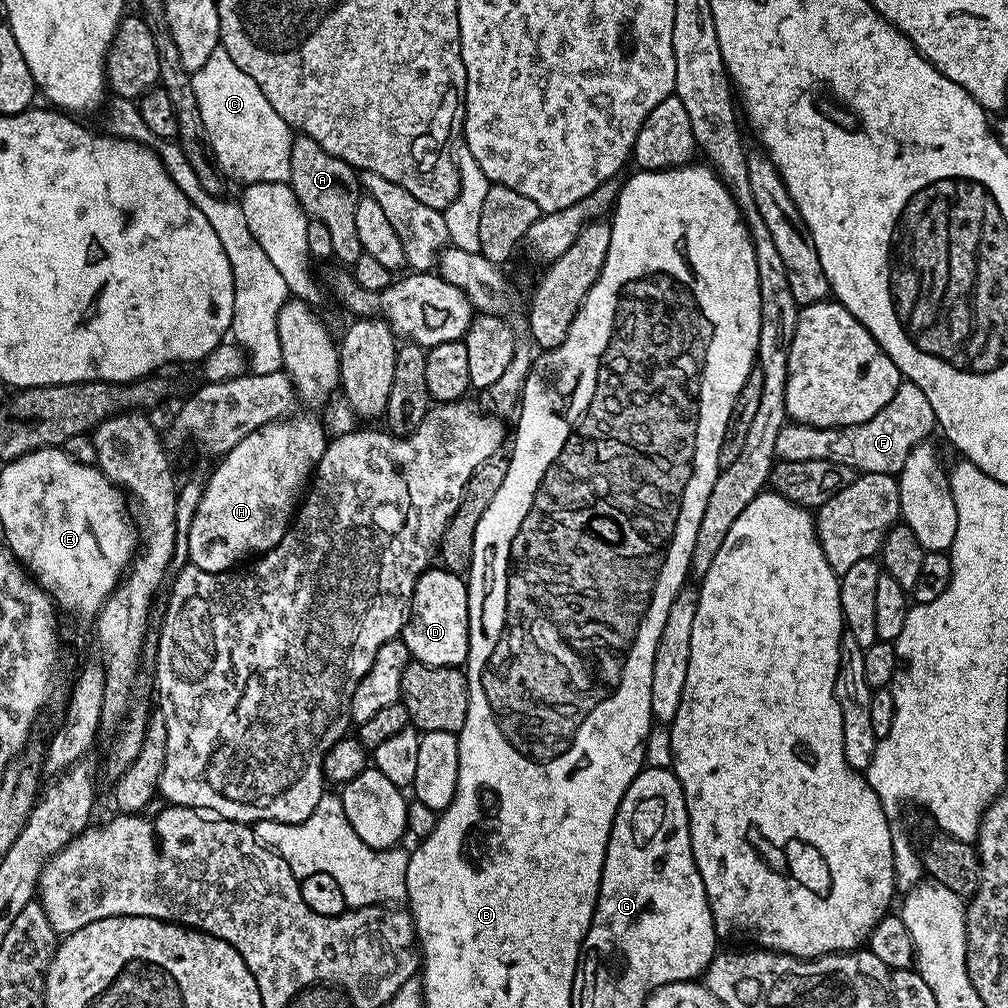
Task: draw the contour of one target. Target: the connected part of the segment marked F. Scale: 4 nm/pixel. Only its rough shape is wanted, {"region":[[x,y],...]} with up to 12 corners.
{"region":[[901,382],[861,424],[785,423],[783,460],[898,474],[937,427],[923,390]]}

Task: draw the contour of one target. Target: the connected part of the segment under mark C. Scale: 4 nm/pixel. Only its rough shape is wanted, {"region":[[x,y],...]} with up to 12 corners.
{"region":[[216,47],[191,73],[229,181],[291,181],[294,132]]}

